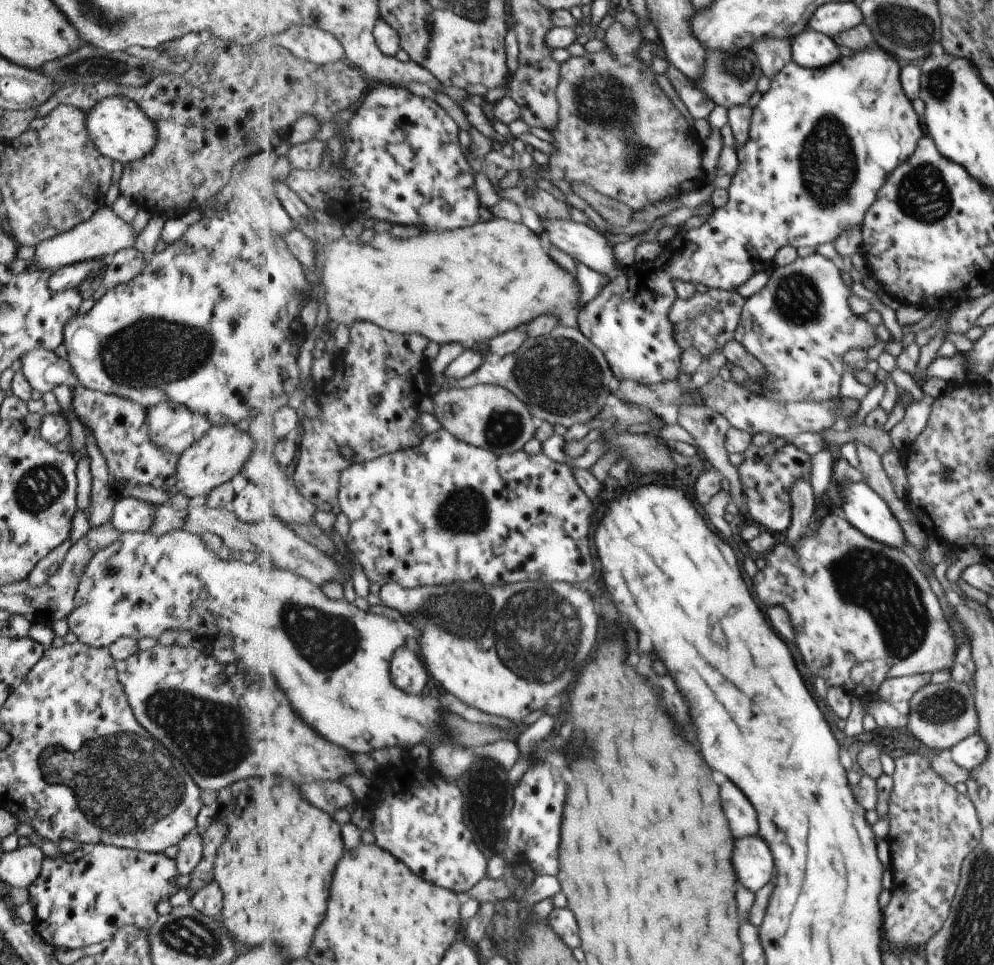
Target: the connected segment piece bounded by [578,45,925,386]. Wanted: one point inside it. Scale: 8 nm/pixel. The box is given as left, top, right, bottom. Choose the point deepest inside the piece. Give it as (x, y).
(823, 143)

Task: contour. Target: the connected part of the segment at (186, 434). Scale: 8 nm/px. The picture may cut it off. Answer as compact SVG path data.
M172 402L146 407L145 420L149 440L161 450L177 455L199 440L211 426L203 415L189 412L186 406Z

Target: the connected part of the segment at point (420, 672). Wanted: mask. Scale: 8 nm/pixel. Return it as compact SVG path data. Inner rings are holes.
M406 645L396 651L390 669L394 683L409 694L423 694L431 675L423 659Z

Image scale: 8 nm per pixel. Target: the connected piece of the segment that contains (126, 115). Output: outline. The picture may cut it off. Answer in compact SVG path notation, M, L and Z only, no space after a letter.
M115 96L100 100L92 109L85 112L86 131L95 148L112 161L127 165L150 154L156 141L155 123L127 97Z

